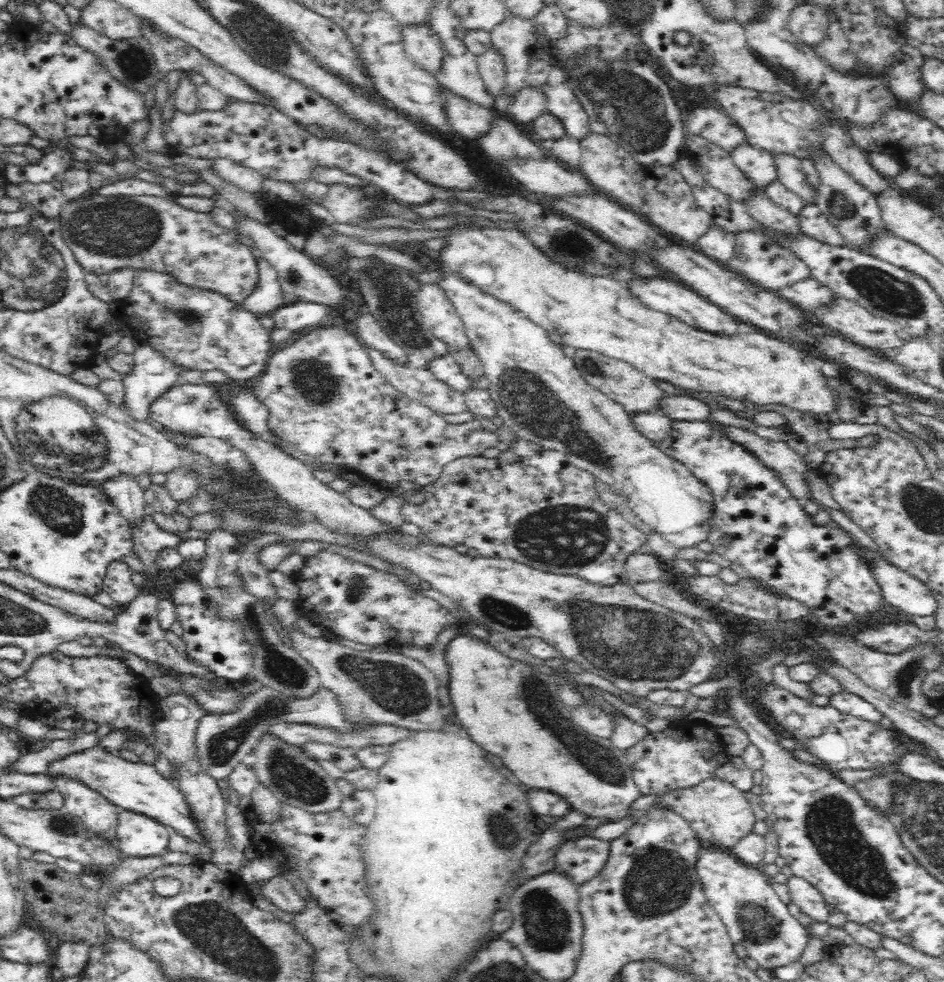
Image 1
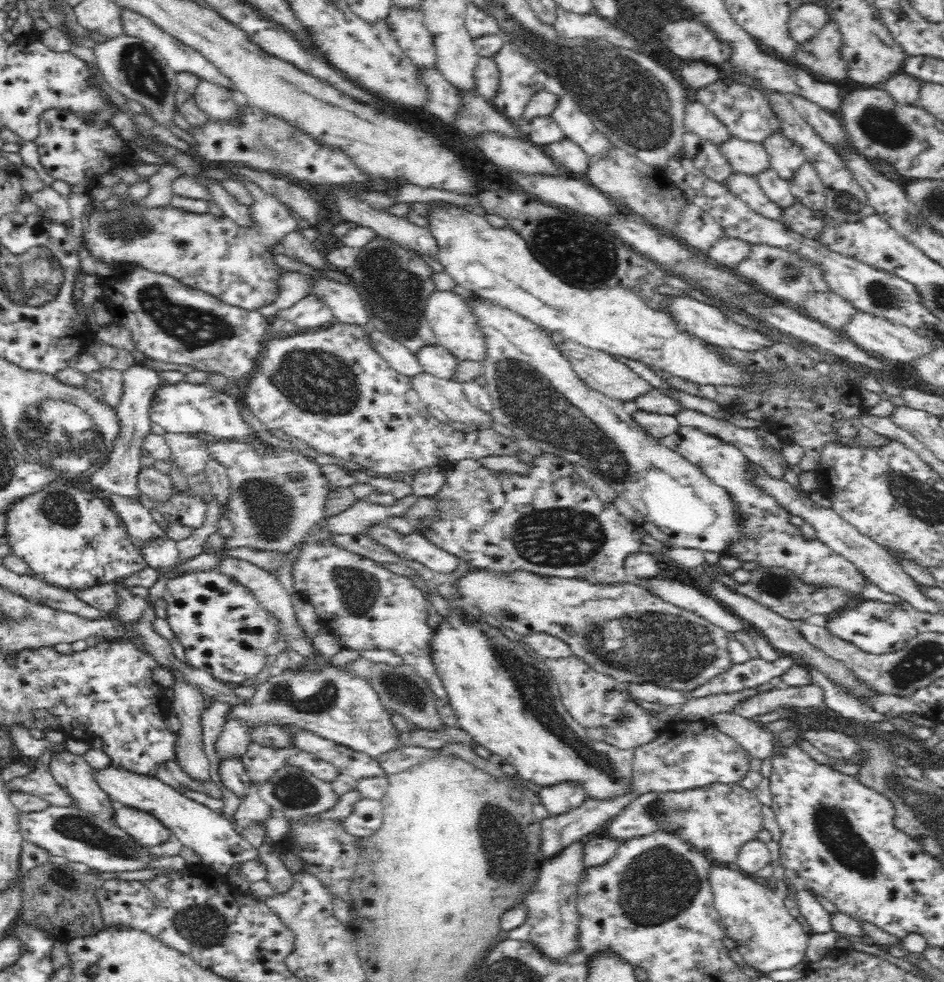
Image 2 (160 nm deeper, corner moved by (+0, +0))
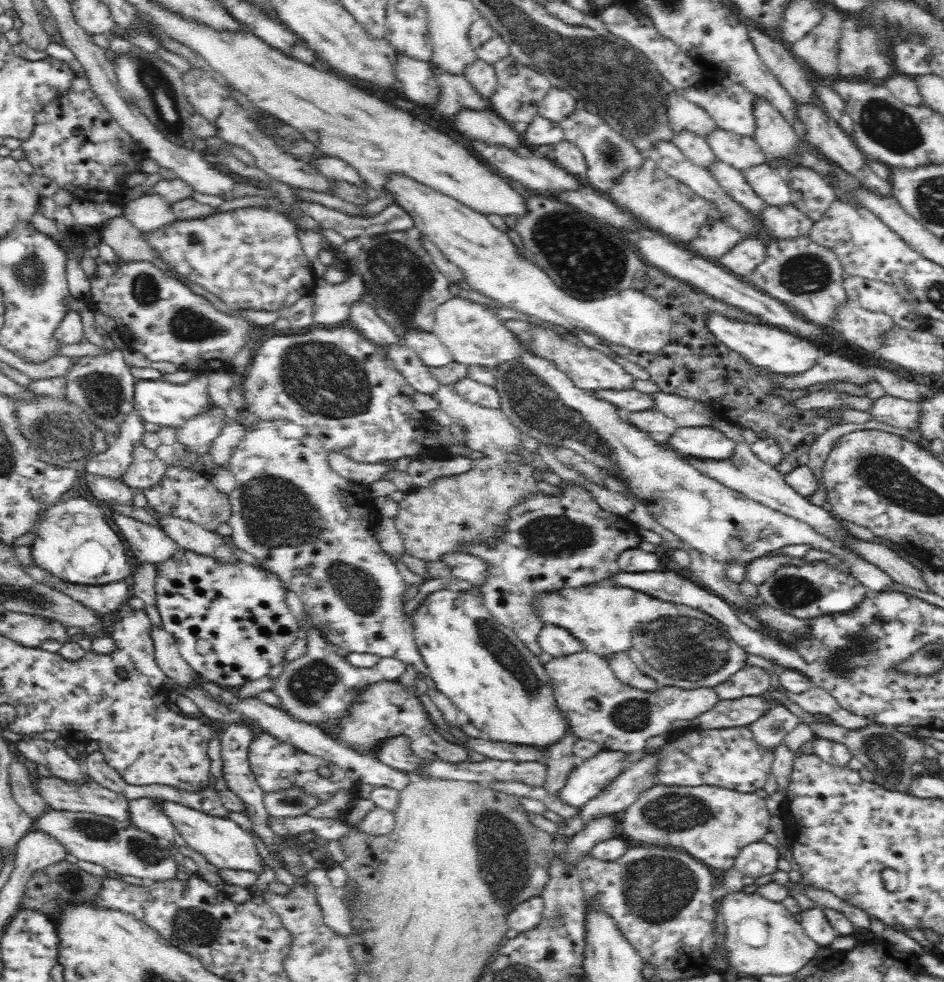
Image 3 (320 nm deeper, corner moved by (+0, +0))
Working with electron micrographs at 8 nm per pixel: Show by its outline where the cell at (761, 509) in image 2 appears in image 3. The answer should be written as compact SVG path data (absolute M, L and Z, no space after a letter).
M708 426L678 427L673 435L666 437L666 444L684 458L696 461L726 461L735 450L735 442Z

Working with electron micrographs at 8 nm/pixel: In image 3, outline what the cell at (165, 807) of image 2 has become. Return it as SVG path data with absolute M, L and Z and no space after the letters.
M159 800L162 813L170 819L172 827L184 838L186 845L190 846L194 852L198 852L206 859L206 862L220 870L250 870L258 874L264 872L265 863L260 856L255 842L247 832L236 822L222 816L195 810L190 806L179 804L172 800Z

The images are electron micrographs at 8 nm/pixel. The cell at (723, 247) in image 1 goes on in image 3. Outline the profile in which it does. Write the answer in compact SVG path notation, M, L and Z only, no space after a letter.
M743 238L720 256L718 264L743 278L763 259L766 244L764 240Z

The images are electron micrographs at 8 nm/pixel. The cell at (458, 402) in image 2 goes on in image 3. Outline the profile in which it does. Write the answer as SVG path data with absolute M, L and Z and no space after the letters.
M440 384L430 395L440 403L442 412L446 412L454 424L463 427L461 437L469 442L469 448L485 456L480 460L472 460L472 468L467 472L436 478L427 488L413 488L406 492L404 498L398 502L399 512L394 521L402 535L404 552L423 561L439 560L441 554L457 550L455 546L462 541L491 537L505 521L507 510L514 503L519 503L534 491L540 491L536 485L539 477L534 472L534 464L524 462L522 456L516 455L518 450L524 449L520 439L522 432L513 425L501 408L489 409L472 404L456 390L452 384Z

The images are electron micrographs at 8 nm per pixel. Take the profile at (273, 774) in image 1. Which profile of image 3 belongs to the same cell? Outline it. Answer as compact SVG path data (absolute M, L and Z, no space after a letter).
M294 784L284 790L265 792L264 803L272 818L298 819L315 809L319 804L319 798L309 794L302 785Z

